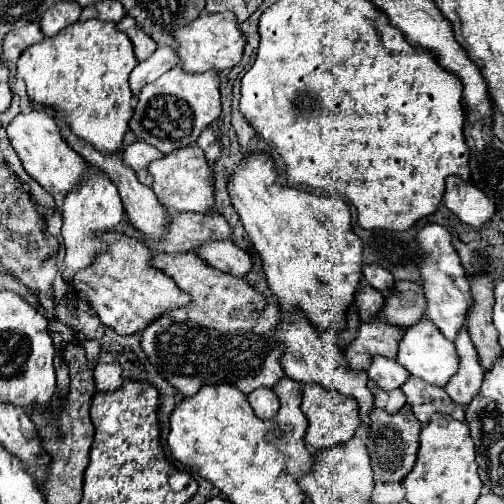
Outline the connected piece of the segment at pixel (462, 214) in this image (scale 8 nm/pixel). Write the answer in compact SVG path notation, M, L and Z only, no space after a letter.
M446 183L444 205L466 225L482 227L496 213L494 203L472 183Z

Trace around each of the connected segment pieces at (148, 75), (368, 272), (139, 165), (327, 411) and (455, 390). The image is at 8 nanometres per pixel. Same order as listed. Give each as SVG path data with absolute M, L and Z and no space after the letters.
M158 47L152 57L148 57L146 61L138 63L136 69L130 75L130 89L134 93L134 97L140 95L142 87L156 81L160 75L164 75L166 71L170 71L172 65L178 65L178 53L170 47Z
M364 265L364 279L366 279L366 283L370 283L374 289L378 289L382 293L390 291L396 283L392 273L384 267L378 267L378 265Z
M136 141L132 145L128 145L122 153L122 159L126 165L132 167L132 171L136 173L138 181L144 183L144 185L150 185L152 183L152 175L148 173L148 165L158 159L158 157L164 157L160 151L156 151L156 147L144 143L144 141Z
M318 383L304 385L304 389L302 389L302 413L308 419L306 445L312 451L324 451L328 447L336 447L340 443L346 443L348 439L354 437L356 429L360 427L356 401L352 397L344 397L344 395L340 395L336 391L320 387Z
M466 329L456 339L456 351L460 355L460 369L444 389L454 403L468 405L480 393L484 371L478 363L478 355L470 343Z

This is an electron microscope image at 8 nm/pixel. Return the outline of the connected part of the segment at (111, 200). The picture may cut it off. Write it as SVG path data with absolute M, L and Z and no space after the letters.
M90 169L88 175L84 177L84 183L70 191L64 199L62 205L62 217L64 217L64 225L62 225L62 243L66 247L66 257L64 257L64 269L62 269L62 281L66 283L66 295L74 293L72 287L72 279L78 271L90 267L94 263L94 259L108 249L108 245L98 239L96 233L104 233L104 231L112 231L124 215L124 207L122 207L122 199L116 191L116 185L98 169Z

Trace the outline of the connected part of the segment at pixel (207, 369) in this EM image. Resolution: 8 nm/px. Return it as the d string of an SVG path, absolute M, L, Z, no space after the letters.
M158 253L154 255L154 265L166 275L170 275L182 291L192 295L192 303L188 307L166 313L142 331L144 353L148 355L152 365L158 365L160 375L176 391L180 391L186 397L196 395L196 391L200 391L200 387L204 385L230 383L238 387L238 391L248 395L258 387L274 387L286 375L280 367L280 345L272 335L272 327L276 327L276 319L280 317L276 303L272 303L260 291L256 291L246 279L234 277L208 265L196 253Z

